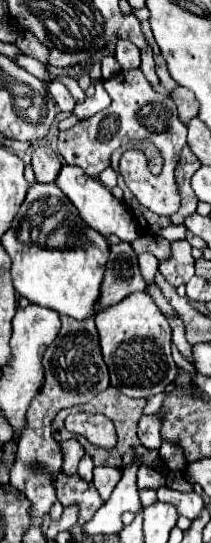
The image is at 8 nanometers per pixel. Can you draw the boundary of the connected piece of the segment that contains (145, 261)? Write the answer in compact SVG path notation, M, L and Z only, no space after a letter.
M144 252L138 256L138 264L140 264L140 272L144 276L144 280L152 286L156 284L156 274L158 274L158 266L160 266L160 260L150 254L150 252Z

